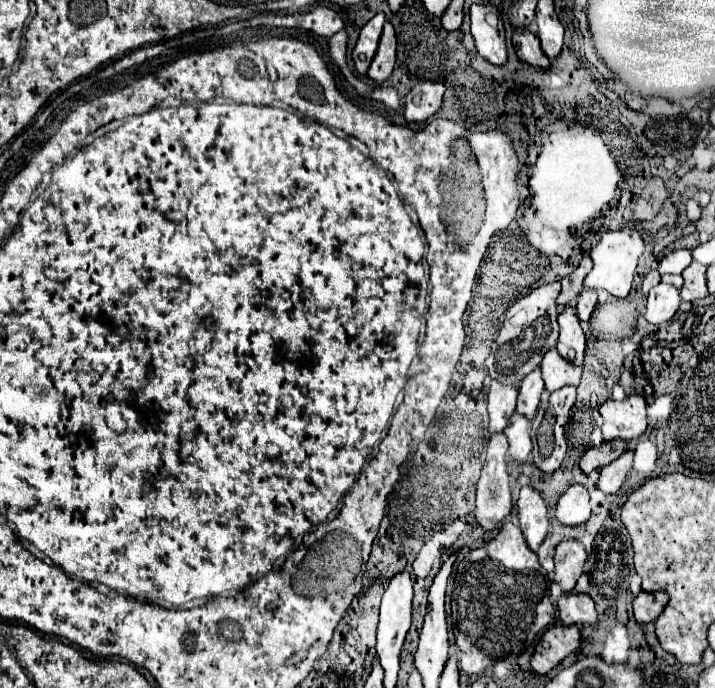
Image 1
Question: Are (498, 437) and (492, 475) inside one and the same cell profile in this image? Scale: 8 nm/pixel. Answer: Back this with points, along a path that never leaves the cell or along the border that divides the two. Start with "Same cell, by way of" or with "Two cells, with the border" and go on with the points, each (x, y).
Same cell, by way of (493, 456)

